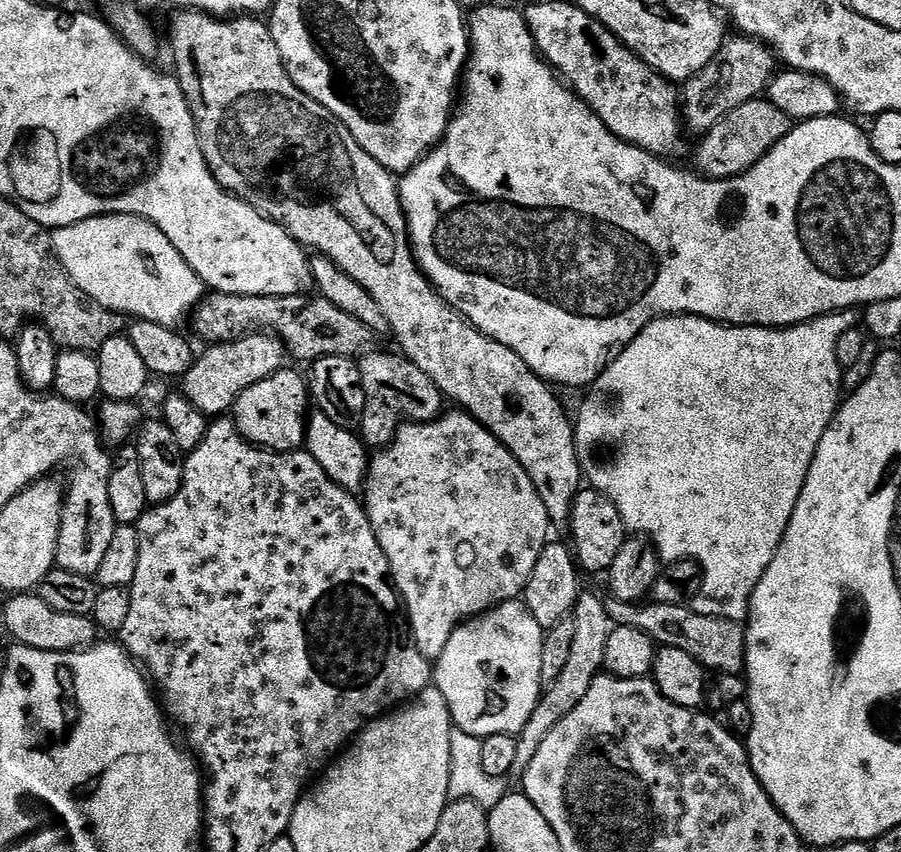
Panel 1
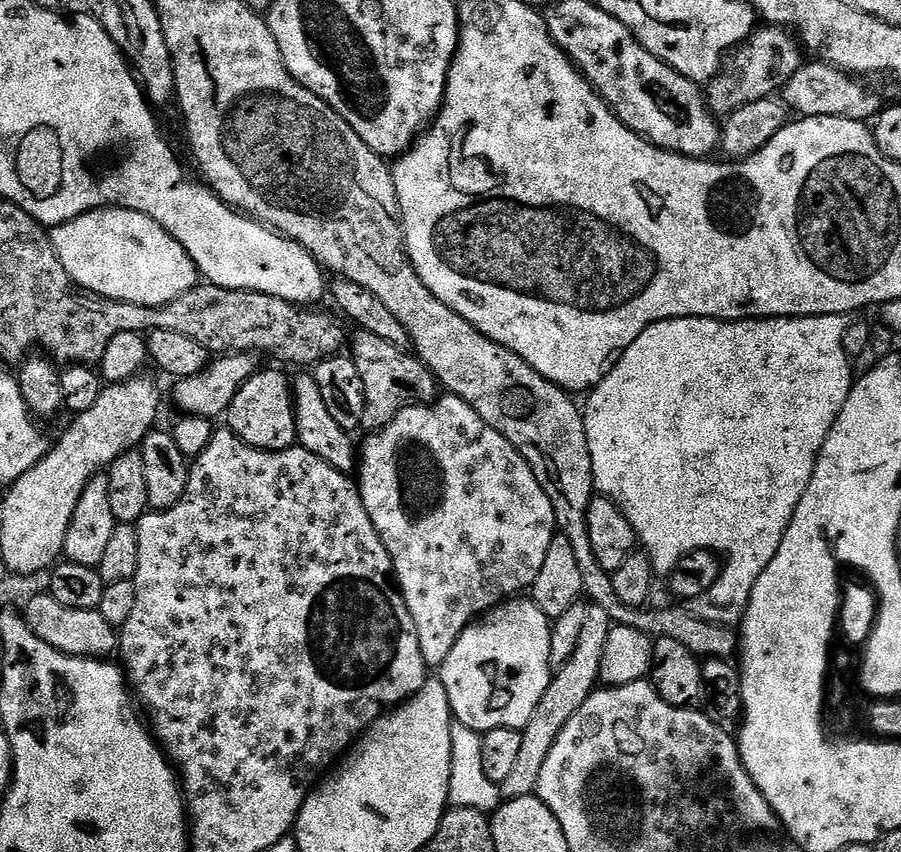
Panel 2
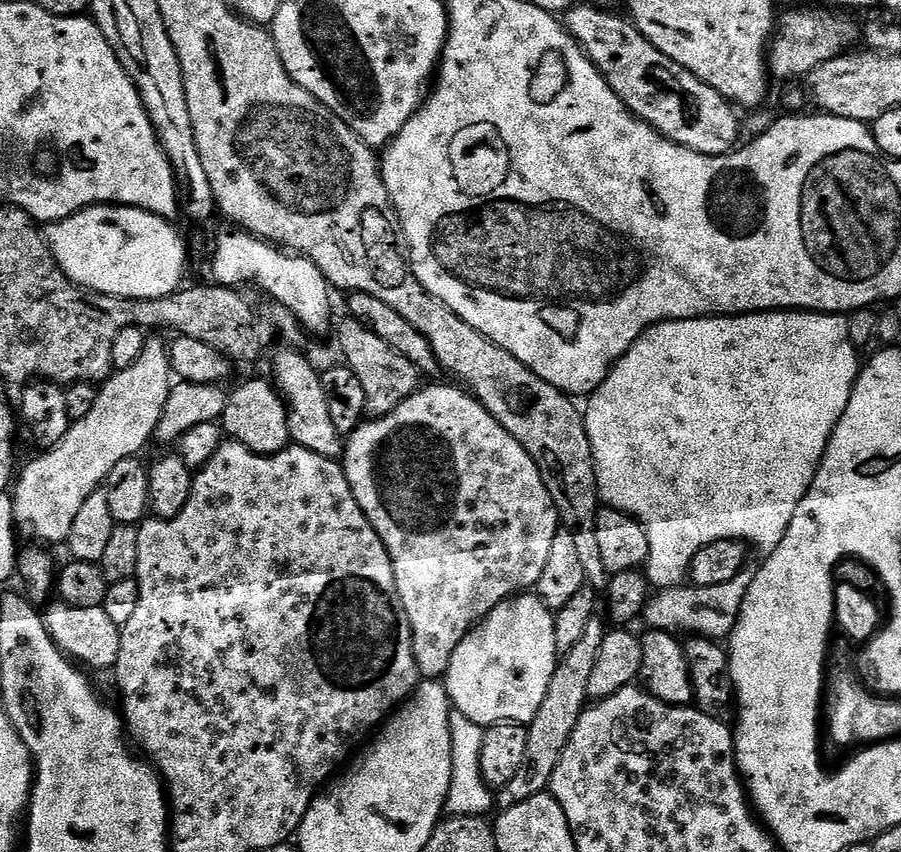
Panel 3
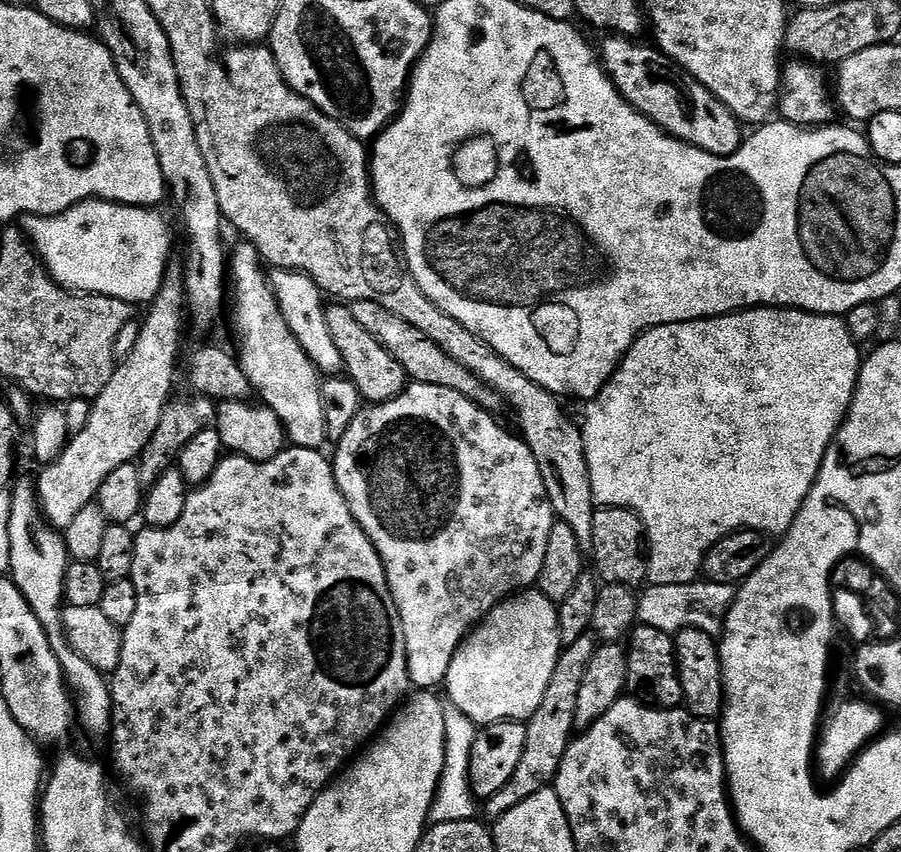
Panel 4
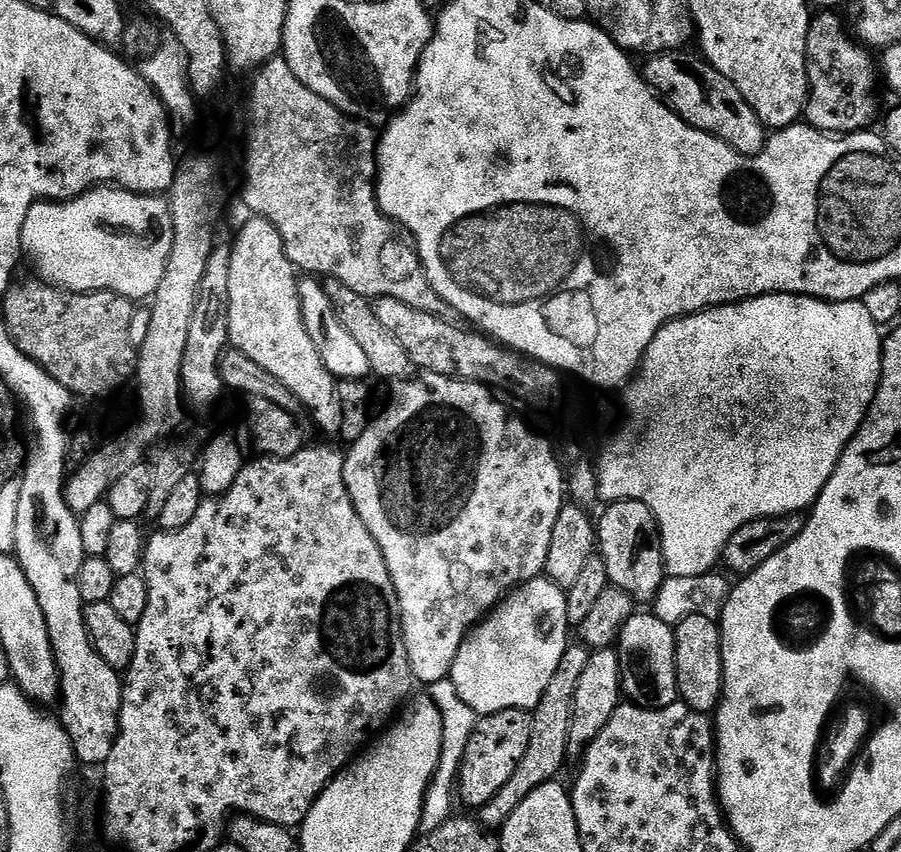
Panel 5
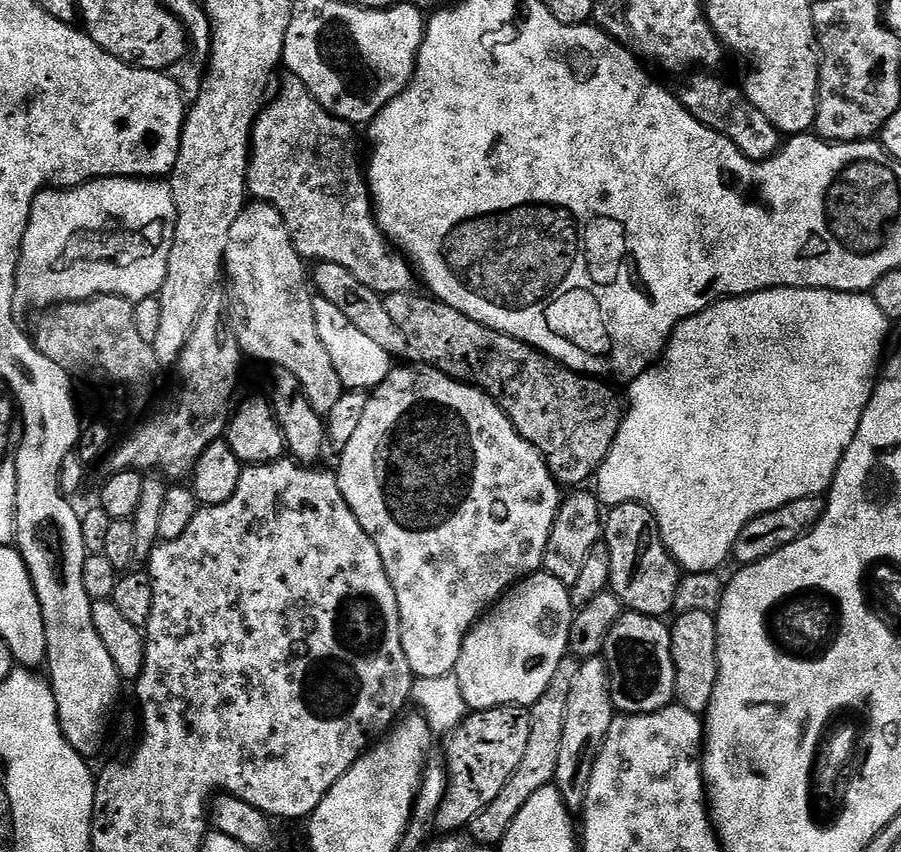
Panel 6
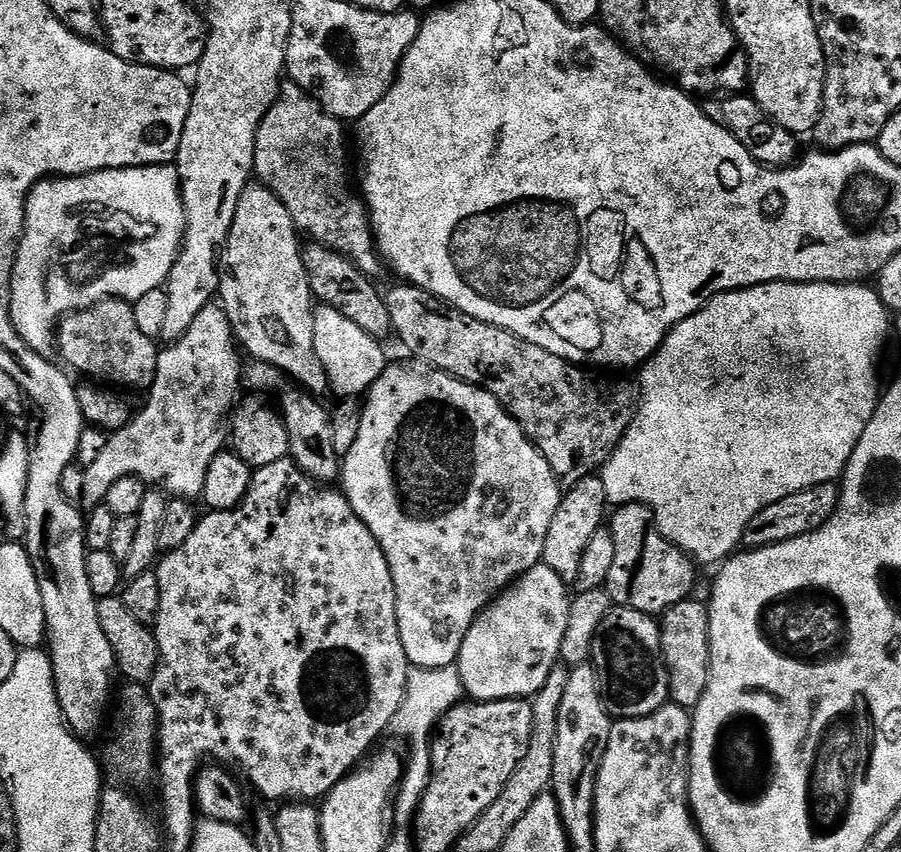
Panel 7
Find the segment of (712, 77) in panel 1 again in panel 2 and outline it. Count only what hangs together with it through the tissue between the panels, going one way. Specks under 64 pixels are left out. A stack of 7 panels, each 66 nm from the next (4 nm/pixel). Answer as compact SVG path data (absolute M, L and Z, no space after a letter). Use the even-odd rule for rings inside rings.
M775 26L757 27L752 35L735 49L734 55L723 65L722 70L717 72L714 79L707 81L708 108L713 116L727 118L750 102L775 97L786 86L786 82L794 78L794 74L804 63L806 56L802 45L789 29Z

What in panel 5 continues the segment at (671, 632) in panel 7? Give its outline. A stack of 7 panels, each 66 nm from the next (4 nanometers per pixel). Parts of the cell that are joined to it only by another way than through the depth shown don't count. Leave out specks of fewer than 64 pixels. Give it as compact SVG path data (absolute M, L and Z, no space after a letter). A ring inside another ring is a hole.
M699 614L688 617L675 625L676 677L680 700L688 708L705 714L715 713L724 691L724 667L722 666L722 642L720 625L715 620Z

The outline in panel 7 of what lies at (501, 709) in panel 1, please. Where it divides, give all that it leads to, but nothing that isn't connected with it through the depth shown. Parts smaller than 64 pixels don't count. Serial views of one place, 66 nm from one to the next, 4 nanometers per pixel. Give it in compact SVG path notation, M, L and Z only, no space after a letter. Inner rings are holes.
M538 563L535 564L529 572L524 572L517 580L512 581L475 620L472 621L470 630L466 634L466 638L460 647L460 657L456 659L455 665L460 670L460 677L464 683L464 691L473 701L482 700L518 700L521 698L531 698L536 695L538 690L542 690L542 686L547 682L550 670L557 667L560 660L560 647L562 646L562 638L566 634L566 626L568 625L568 605L570 603L569 585L562 582L562 578L558 578L558 574L554 574L554 570L550 570L550 566Z

